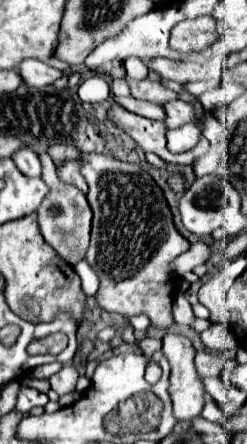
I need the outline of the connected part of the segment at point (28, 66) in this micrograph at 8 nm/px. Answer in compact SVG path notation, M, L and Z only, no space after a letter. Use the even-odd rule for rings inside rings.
M27 59L27 61L21 61L19 75L21 75L21 79L23 79L25 85L45 87L45 85L51 85L53 81L57 81L63 73L59 69L55 69L55 67L49 67L43 61Z

